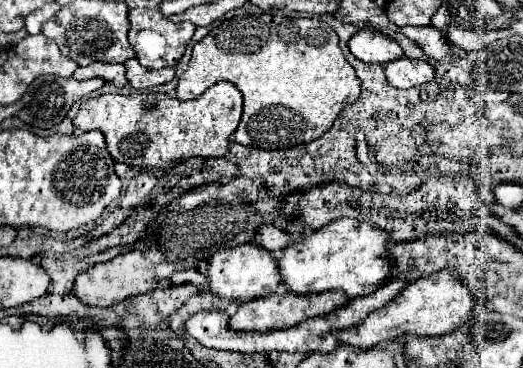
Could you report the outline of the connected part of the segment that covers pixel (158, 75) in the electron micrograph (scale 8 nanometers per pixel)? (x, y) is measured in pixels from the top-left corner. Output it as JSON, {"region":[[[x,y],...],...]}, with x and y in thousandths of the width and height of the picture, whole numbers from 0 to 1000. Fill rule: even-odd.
{"region":[[[262,158],[239,168],[243,185],[243,217],[254,239],[289,239],[304,228],[319,228],[331,217],[335,190],[331,185],[304,185],[304,190],[285,190],[266,174]]]}

